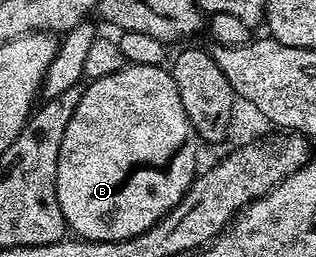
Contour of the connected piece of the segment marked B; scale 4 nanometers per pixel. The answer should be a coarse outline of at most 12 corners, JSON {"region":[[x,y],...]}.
{"region":[[168,68],[84,86],[59,147],[63,219],[146,233],[198,176]]}

